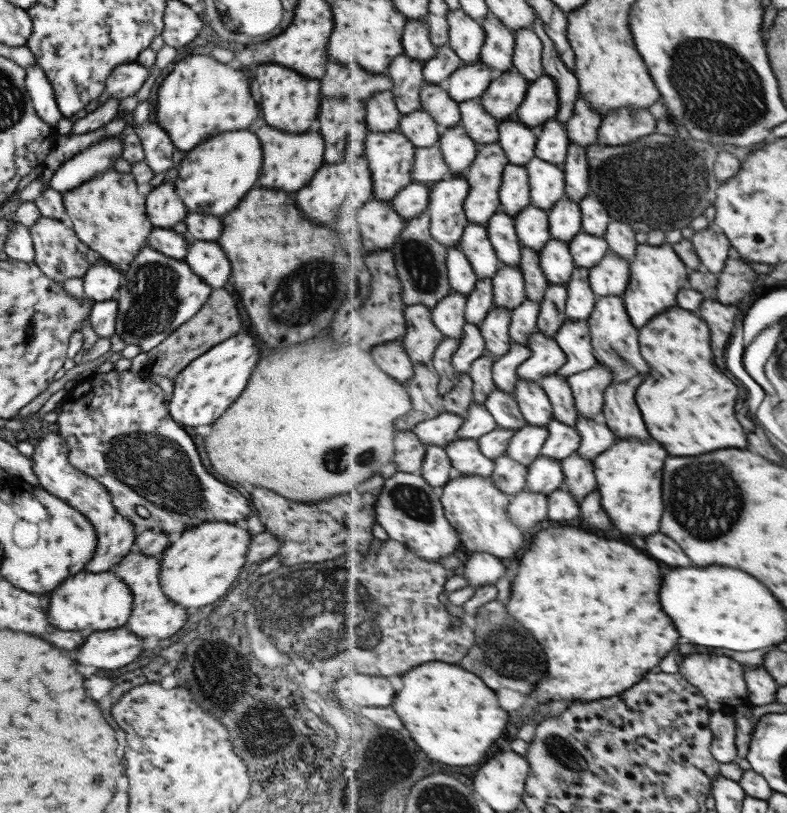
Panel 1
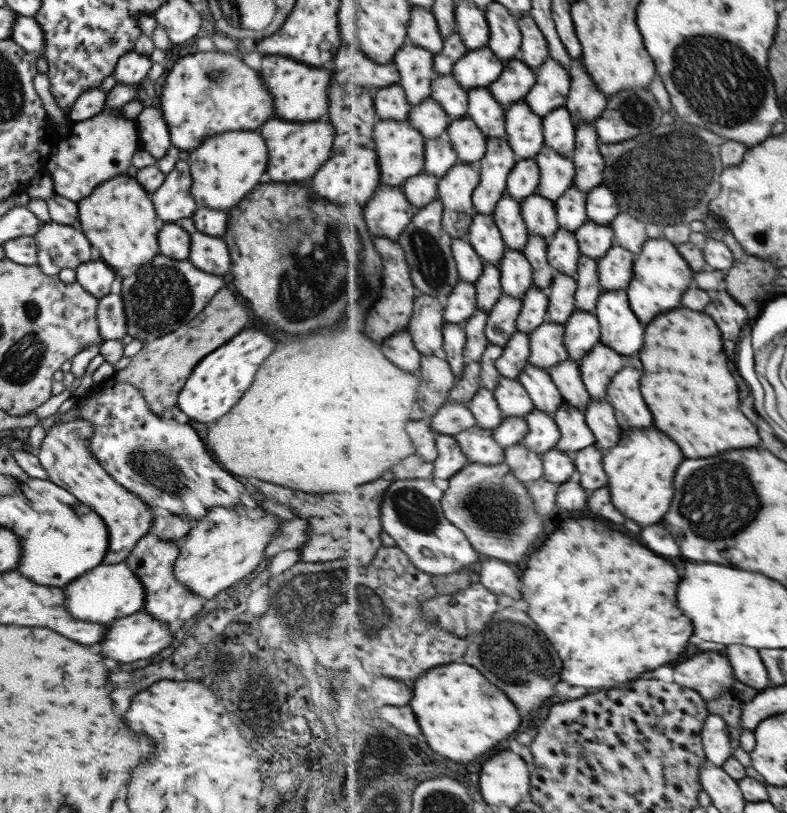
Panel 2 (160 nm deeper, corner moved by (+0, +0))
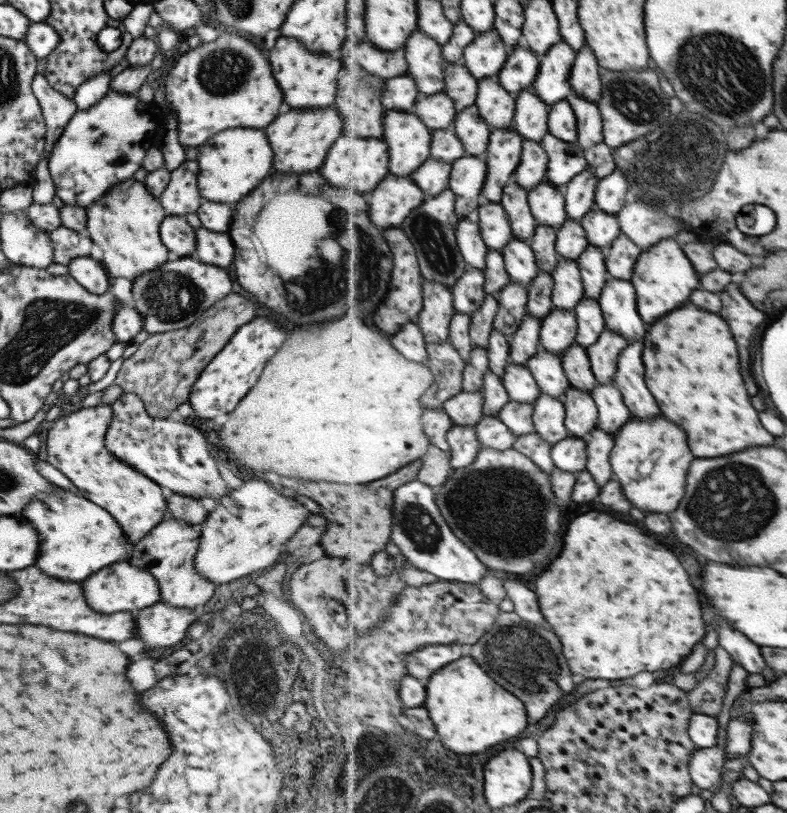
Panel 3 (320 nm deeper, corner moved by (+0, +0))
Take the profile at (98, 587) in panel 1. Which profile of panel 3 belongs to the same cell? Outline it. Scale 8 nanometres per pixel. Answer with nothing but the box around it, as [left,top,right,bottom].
[81,561,159,614]

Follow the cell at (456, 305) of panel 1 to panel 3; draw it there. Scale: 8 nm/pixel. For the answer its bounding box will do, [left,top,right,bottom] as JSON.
[452,267,488,315]

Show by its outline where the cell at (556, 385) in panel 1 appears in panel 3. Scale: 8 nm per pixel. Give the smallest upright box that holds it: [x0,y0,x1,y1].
[563,342,598,391]

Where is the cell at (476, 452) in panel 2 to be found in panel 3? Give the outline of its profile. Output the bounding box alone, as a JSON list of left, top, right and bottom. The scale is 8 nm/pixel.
[475,414,517,450]

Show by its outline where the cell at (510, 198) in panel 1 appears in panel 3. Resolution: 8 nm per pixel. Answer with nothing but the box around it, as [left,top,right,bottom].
[513,140,549,192]

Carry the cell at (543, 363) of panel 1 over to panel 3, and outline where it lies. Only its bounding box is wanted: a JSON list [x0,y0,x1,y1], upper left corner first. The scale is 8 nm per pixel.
[540,308,578,356]

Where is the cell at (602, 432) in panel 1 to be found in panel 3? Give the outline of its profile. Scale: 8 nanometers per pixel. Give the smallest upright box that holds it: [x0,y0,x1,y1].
[592,382,633,437]

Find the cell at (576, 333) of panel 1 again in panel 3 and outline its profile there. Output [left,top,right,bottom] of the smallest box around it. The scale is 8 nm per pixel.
[574,297,606,348]

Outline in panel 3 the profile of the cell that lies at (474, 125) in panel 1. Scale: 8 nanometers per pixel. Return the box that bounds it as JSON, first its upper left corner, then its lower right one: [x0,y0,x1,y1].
[476,77,517,129]

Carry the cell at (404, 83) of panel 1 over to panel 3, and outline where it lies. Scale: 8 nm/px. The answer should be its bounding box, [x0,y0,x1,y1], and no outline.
[405,29,445,96]

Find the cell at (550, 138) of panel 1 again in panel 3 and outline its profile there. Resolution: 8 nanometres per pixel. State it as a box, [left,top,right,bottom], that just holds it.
[548,99,579,142]

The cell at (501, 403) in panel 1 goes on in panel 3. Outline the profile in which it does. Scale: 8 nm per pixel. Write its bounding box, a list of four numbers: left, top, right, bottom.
[504,362,543,405]

